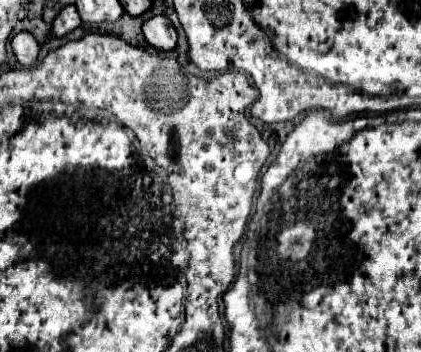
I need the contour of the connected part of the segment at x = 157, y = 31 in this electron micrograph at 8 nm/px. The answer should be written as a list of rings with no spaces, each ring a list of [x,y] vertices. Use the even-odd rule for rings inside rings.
[[[154,16],[150,18],[144,26],[144,36],[148,40],[150,46],[154,46],[156,50],[164,50],[164,52],[172,52],[176,48],[178,42],[178,32],[174,28],[174,24],[170,22],[168,16]]]

